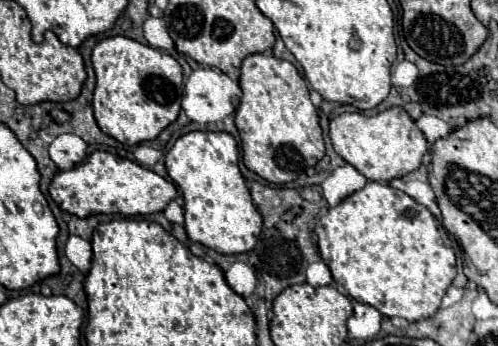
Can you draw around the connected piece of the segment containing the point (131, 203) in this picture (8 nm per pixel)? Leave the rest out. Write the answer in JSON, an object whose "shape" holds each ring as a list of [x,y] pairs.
{"shape":[[[93,151],[87,161],[79,163],[77,167],[69,171],[59,171],[49,185],[49,195],[63,211],[81,219],[95,213],[121,213],[131,217],[163,211],[167,203],[177,197],[177,189],[173,183],[159,177],[151,169],[141,167],[139,163],[133,163],[123,157],[119,157],[117,161],[117,157],[107,151]]]}

